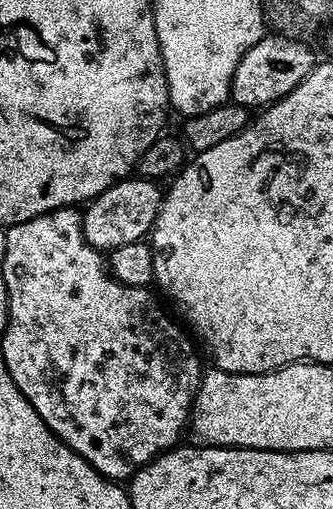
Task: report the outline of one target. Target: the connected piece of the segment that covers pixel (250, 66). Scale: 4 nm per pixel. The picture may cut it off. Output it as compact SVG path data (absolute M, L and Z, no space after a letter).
M267 33L260 41L256 41L256 45L252 45L252 49L248 49L248 53L244 53L240 65L236 65L230 86L233 102L249 109L265 109L292 93L292 89L296 89L296 85L300 85L300 81L310 75L315 65L316 58L308 44L298 39L289 39L286 35Z

